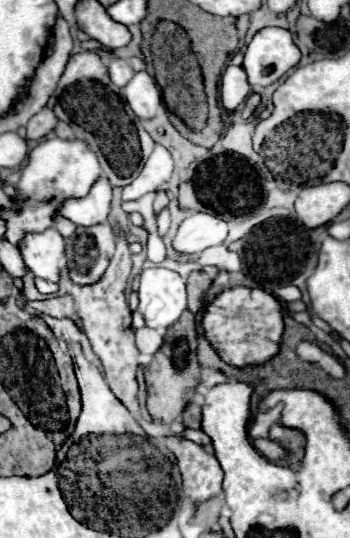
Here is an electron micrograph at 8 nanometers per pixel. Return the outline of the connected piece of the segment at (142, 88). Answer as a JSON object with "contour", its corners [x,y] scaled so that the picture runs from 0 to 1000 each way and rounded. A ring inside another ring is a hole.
{"contour":[[[391,134],[374,152],[351,167],[363,193],[386,208],[397,223],[431,223],[449,216],[466,186],[460,167],[443,156],[443,149],[420,134]]]}

